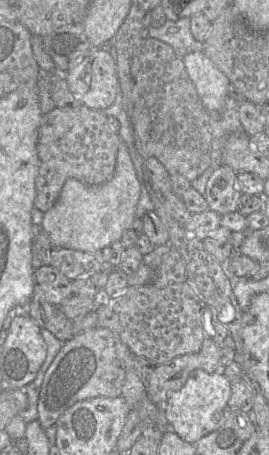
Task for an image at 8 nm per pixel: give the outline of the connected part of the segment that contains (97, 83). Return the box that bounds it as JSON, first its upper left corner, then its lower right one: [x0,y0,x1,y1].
[65,48,119,110]

